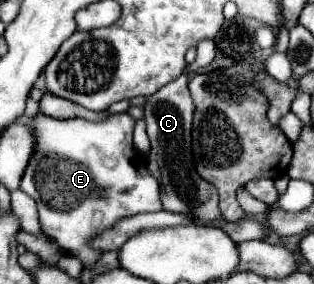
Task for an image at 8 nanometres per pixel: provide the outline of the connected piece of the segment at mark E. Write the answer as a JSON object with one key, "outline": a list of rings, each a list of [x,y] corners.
{"outline":[[[37,113],[27,119],[27,125],[35,133],[35,151],[29,159],[29,165],[25,167],[19,189],[23,189],[29,197],[35,199],[41,231],[53,241],[57,241],[65,253],[79,257],[83,265],[93,265],[101,255],[101,251],[93,251],[87,245],[91,237],[95,237],[123,217],[163,209],[157,179],[149,175],[145,159],[133,149],[135,119],[129,113],[109,113],[101,121],[55,119]]]}

